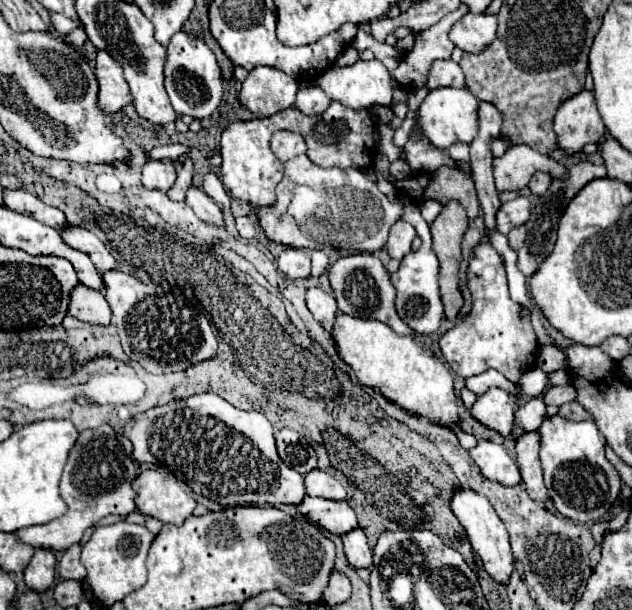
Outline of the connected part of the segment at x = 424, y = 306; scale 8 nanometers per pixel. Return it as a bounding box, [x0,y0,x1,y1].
[391,204,445,336]

